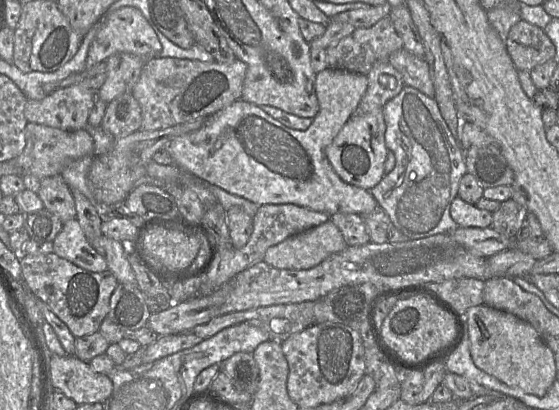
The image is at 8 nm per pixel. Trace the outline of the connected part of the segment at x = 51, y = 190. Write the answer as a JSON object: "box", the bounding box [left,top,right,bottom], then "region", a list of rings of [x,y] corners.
{"box":[38,175,76,223],"region":[[[61,175],[41,179],[38,196],[44,208],[59,217],[63,223],[76,218],[74,197]]]}

